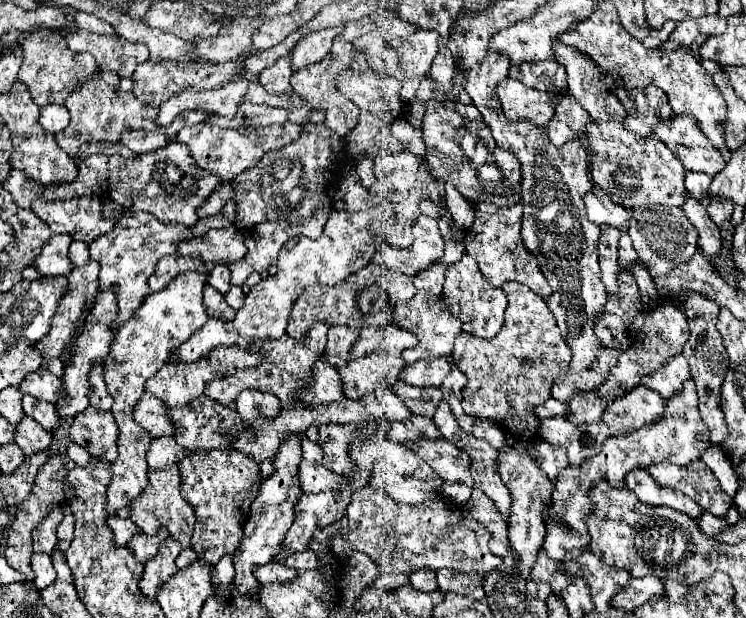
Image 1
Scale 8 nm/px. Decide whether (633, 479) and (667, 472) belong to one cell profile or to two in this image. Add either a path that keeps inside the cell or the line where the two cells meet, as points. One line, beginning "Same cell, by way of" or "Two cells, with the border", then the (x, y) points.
Two cells, with the border (647, 469), (648, 474), (660, 486), (682, 492), (683, 495), (693, 500), (693, 503), (698, 504), (703, 511)

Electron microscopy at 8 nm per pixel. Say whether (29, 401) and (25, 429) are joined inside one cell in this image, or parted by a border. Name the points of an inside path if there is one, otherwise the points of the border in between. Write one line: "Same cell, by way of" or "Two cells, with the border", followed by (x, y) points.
Two cells, with the border (25, 415), (30, 416), (30, 418), (36, 420), (38, 424), (42, 425), (42, 428), (44, 428), (44, 430), (48, 430), (48, 432), (53, 433)

